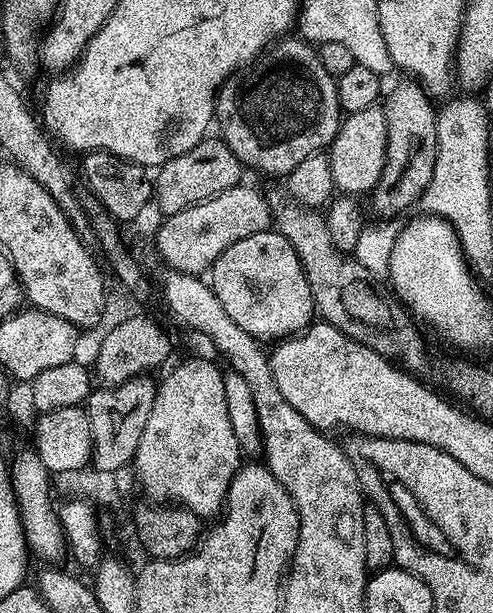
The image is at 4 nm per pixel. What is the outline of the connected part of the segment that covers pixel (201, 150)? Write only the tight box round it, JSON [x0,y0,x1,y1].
[155,138,243,216]

